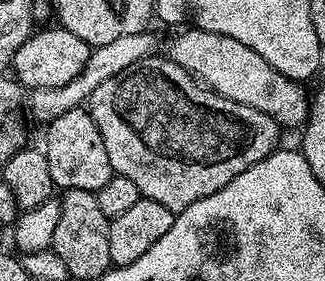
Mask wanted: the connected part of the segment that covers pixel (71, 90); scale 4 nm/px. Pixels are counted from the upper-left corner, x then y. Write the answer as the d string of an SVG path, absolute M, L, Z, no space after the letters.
M145 31L138 35L122 35L122 39L113 39L110 43L95 46L90 59L86 59L86 67L82 67L80 74L70 79L70 83L62 87L31 90L27 94L28 109L32 112L33 119L41 123L58 119L58 115L66 115L66 111L81 108L94 91L94 87L106 83L106 79L114 79L114 75L126 71L126 67L138 63L144 57L153 56L156 52L156 37L152 31Z

